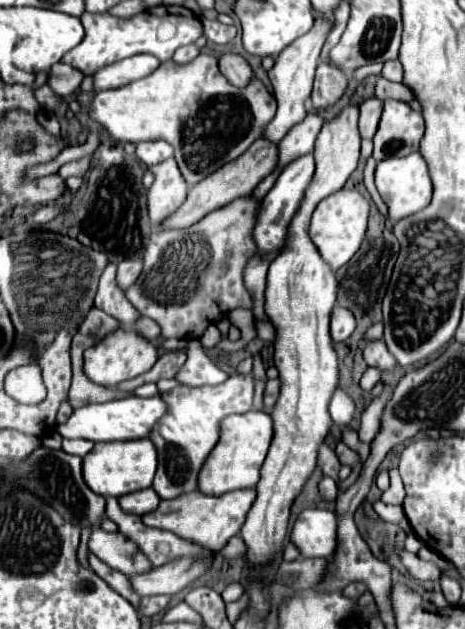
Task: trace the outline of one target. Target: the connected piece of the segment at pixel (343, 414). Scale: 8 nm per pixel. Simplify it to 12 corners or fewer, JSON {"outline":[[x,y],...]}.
{"outline":[[336,388],[328,406],[334,424],[348,426],[354,400]]}

